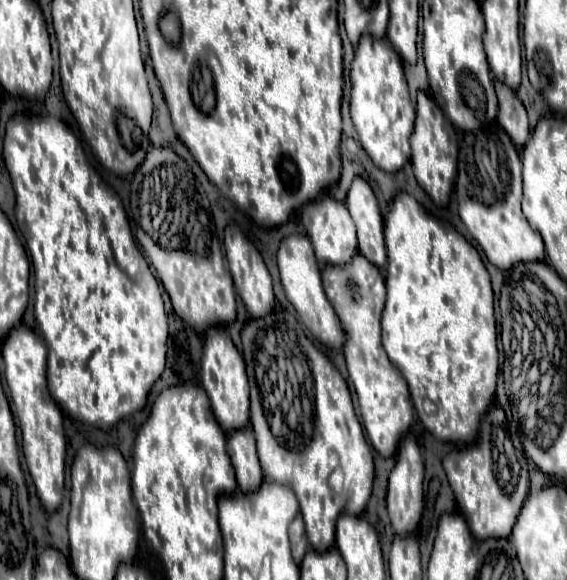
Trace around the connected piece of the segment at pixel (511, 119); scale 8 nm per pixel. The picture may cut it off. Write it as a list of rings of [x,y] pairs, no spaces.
[[[495,81],[495,91],[499,97],[497,121],[509,133],[517,149],[521,149],[529,137],[529,119],[525,105],[519,101],[515,91],[507,89],[507,85],[503,85],[501,81]]]

